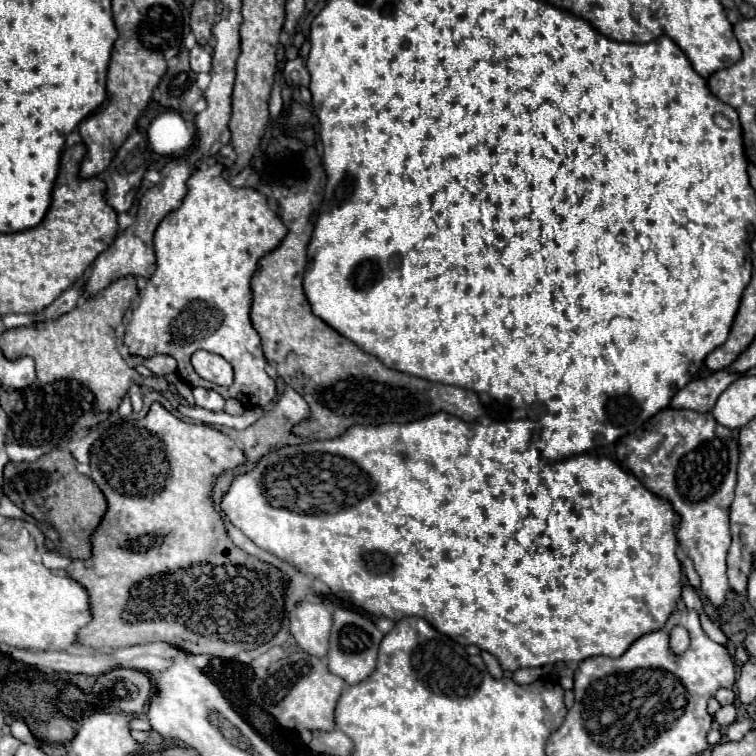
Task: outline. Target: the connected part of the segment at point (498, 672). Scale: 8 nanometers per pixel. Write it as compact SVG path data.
M482 651L481 657L486 664L486 667L488 668L488 672L490 672L490 674L494 676L494 678L503 677L503 670L494 656L486 651Z

